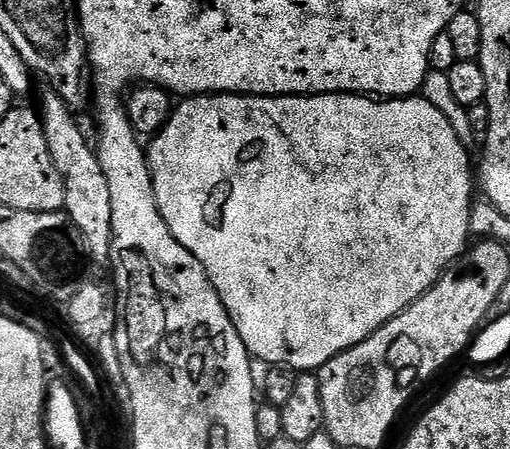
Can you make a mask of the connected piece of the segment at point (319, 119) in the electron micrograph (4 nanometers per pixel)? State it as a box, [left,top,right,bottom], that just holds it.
[145,93,475,371]

